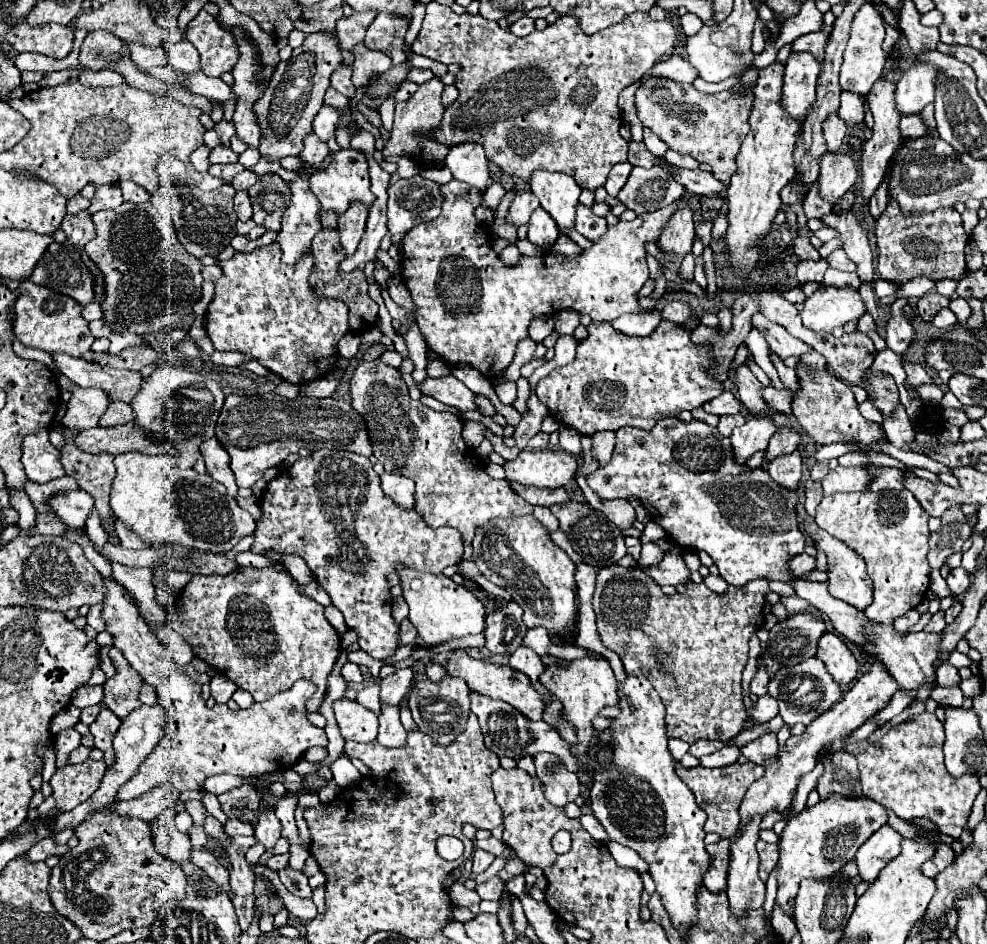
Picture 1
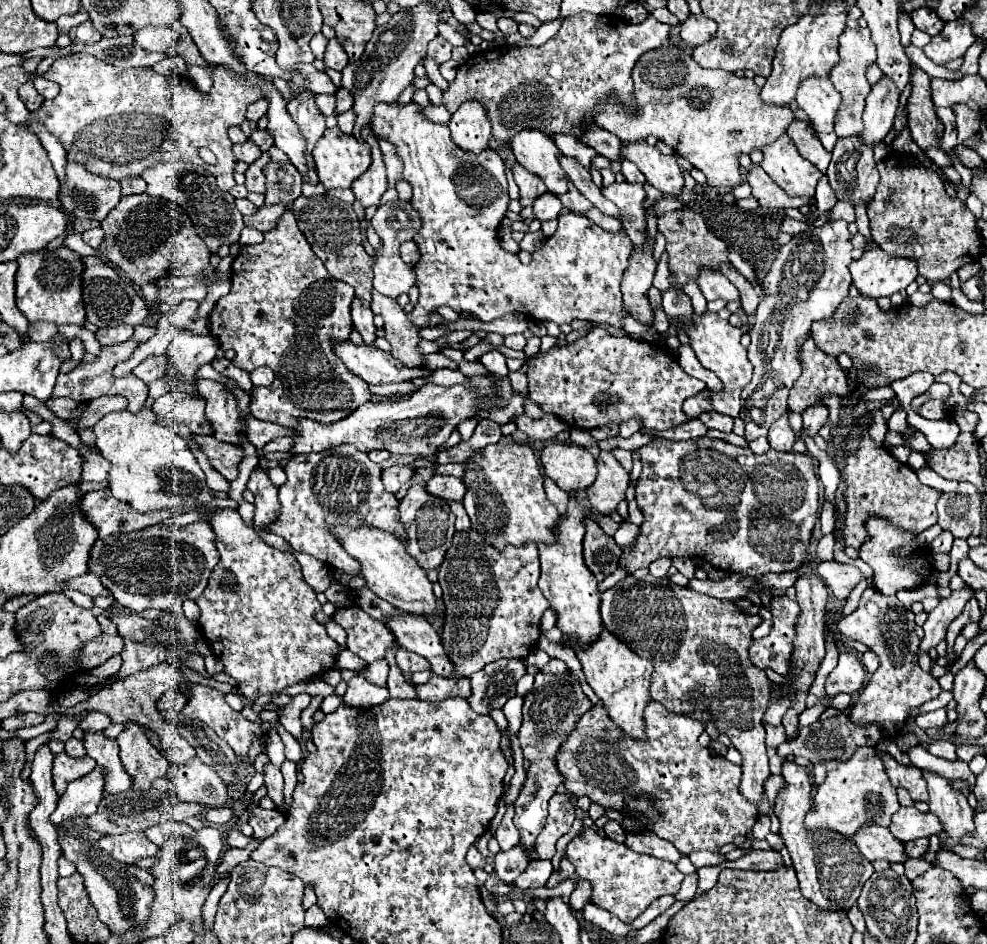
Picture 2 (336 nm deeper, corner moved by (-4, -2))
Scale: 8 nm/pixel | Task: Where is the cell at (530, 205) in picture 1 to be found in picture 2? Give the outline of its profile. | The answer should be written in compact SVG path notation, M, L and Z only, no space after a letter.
M514 164L512 166L512 174L514 180L520 188L520 206L528 208L536 202L536 198L540 198L546 192L546 186L542 186L542 182L538 182L538 178L534 178L534 174L530 174L528 170L522 170L522 166Z

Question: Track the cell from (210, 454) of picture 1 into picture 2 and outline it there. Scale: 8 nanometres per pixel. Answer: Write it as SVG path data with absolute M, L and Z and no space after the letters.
M198 380L198 392L206 400L206 418L212 426L212 436L240 446L242 420L232 392L214 380Z

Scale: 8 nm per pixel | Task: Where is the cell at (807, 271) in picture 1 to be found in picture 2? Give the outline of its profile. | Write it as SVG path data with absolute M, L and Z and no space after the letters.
M838 220L838 222L826 222L824 226L812 226L810 230L794 236L788 244L780 246L778 256L770 268L770 272L766 274L766 278L762 280L762 288L764 294L760 296L760 304L756 310L756 322L750 330L750 346L748 346L748 360L754 364L754 376L752 382L748 386L742 388L742 410L740 416L746 422L746 434L744 438L748 442L760 438L760 436L768 436L770 426L788 412L786 406L786 398L788 392L792 388L792 384L800 378L802 374L802 362L800 362L800 348L804 344L804 340L810 336L810 326L816 320L826 320L834 314L836 306L848 296L848 288L850 288L850 262L852 262L852 244L850 240L850 232L846 228L848 224Z

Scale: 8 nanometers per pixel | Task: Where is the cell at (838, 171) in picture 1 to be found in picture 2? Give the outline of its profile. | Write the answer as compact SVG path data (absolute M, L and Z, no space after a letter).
M882 78L866 98L866 108L862 114L864 130L858 134L860 142L868 144L870 148L878 146L884 136L892 130L894 114L898 106L898 88L888 78Z

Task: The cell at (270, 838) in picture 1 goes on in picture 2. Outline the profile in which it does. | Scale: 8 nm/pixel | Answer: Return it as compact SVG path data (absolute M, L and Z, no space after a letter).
M268 762L266 768L264 768L264 782L266 782L266 788L268 788L268 798L276 804L276 808L280 808L284 804L284 798L282 798L284 780L282 780L280 768L276 768L272 762Z

